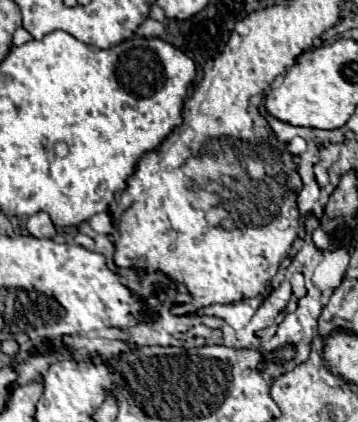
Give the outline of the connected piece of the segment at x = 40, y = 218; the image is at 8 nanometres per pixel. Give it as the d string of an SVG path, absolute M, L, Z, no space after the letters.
M37 212L37 214L29 216L27 218L27 230L35 238L53 238L55 236L55 226L53 226L49 214L45 214L45 212Z

